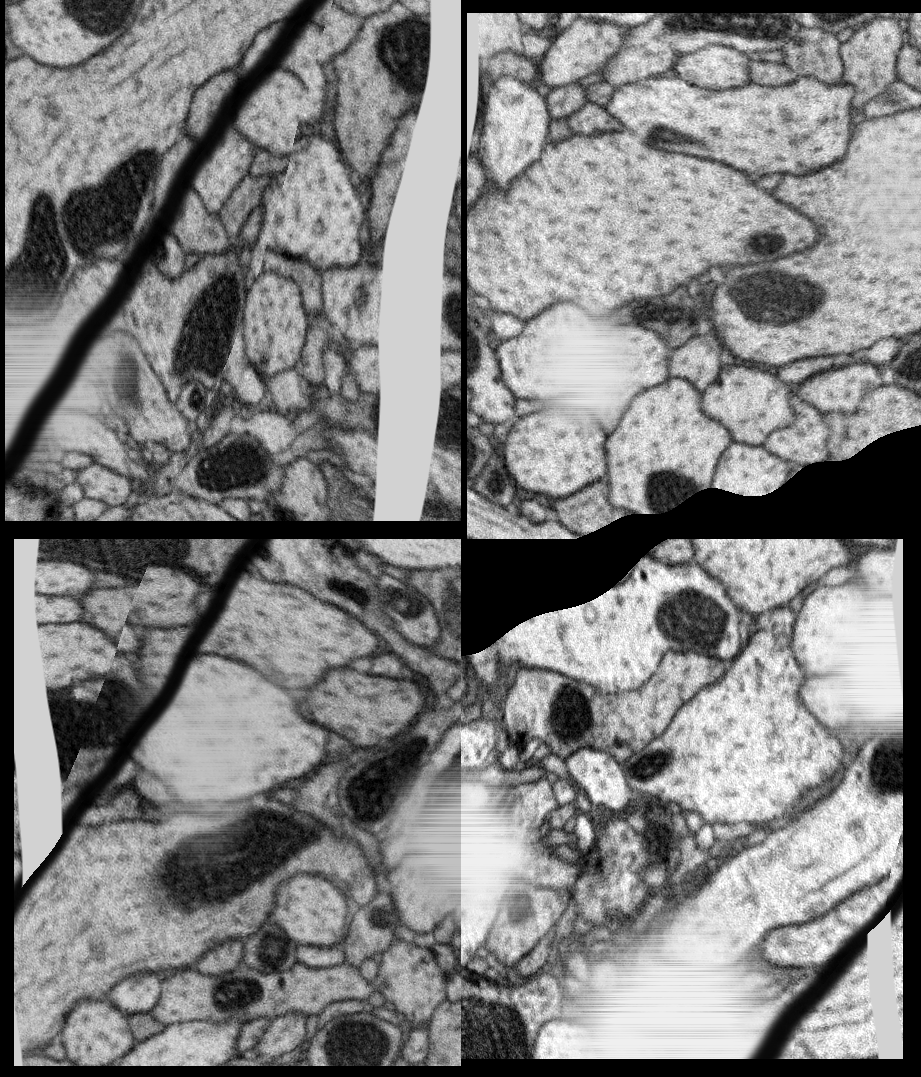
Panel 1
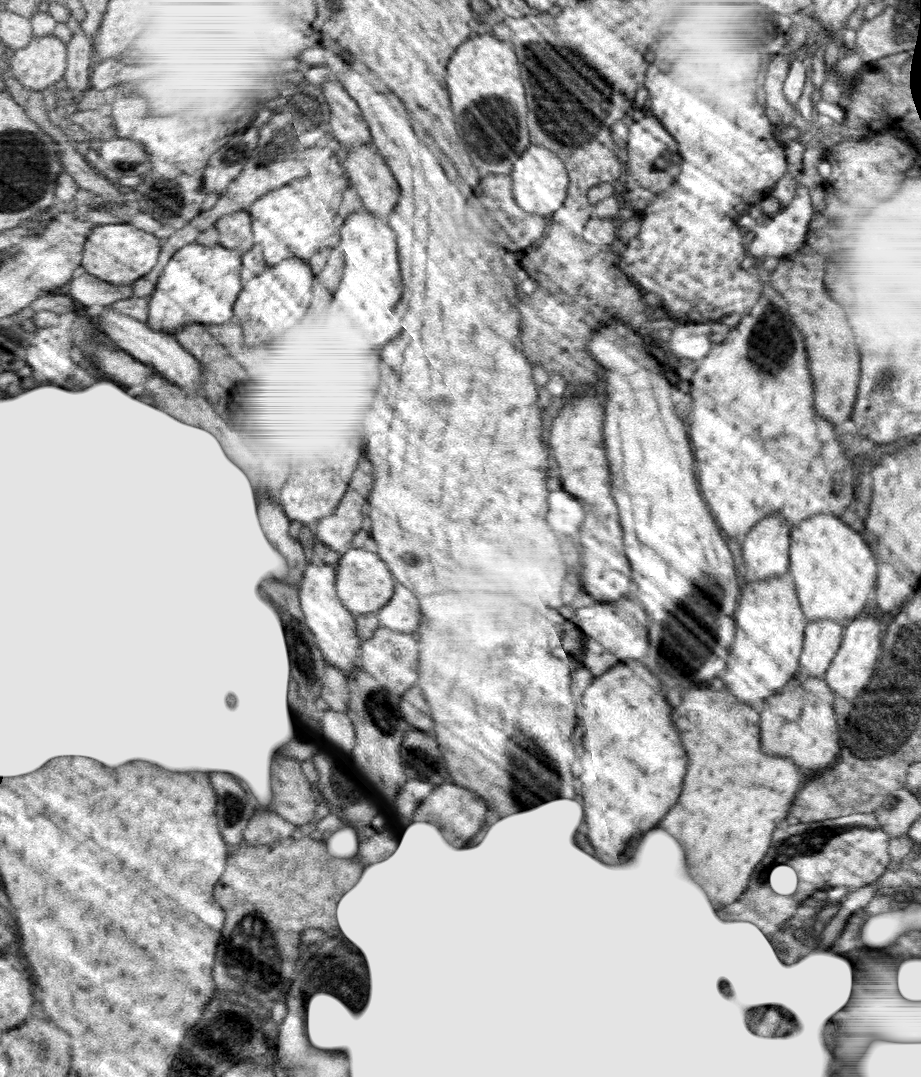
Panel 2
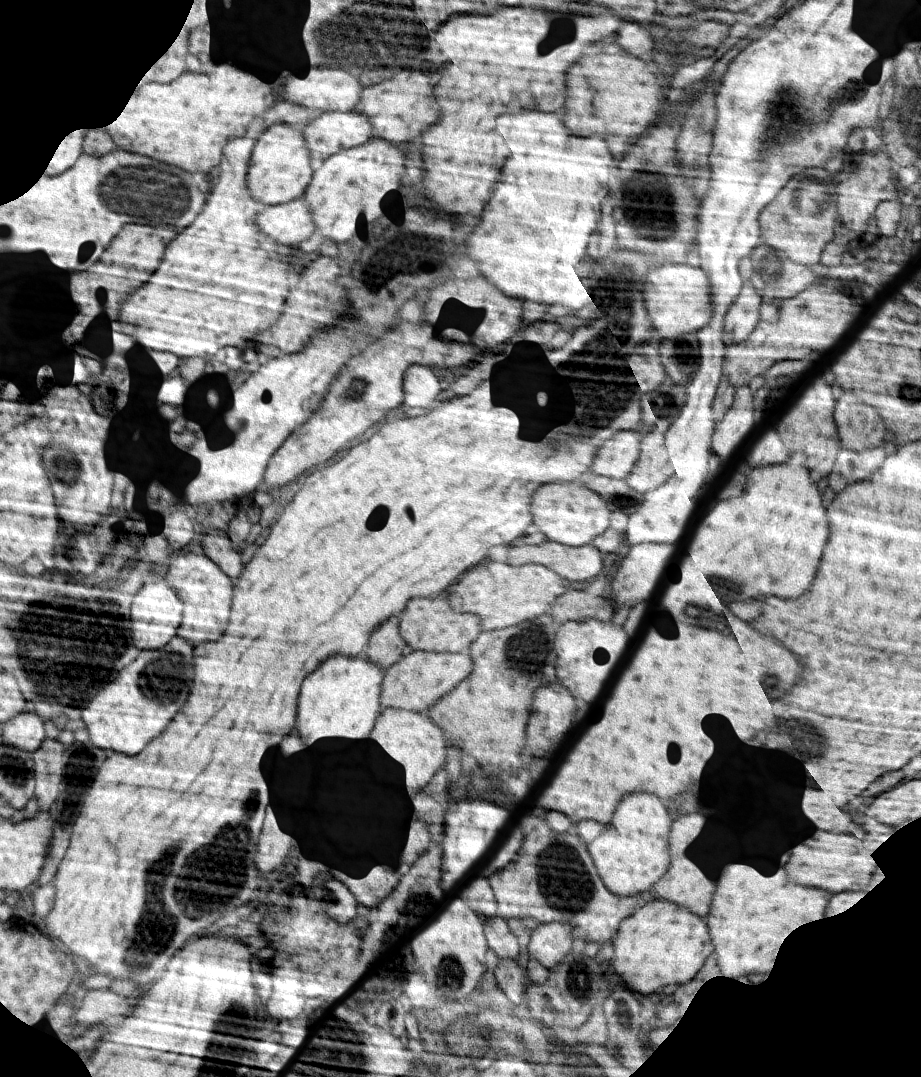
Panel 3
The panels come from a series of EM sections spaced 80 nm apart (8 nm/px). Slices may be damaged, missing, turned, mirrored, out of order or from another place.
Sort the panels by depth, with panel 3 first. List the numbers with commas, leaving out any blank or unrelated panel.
3, 1, 2

